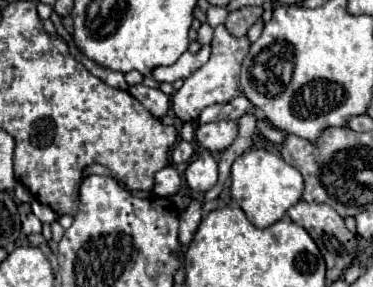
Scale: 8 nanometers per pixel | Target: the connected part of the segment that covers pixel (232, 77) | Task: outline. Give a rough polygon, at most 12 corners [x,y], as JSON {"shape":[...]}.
{"shape":[[214,28],[210,60],[172,96],[176,116],[240,94],[250,42]]}

